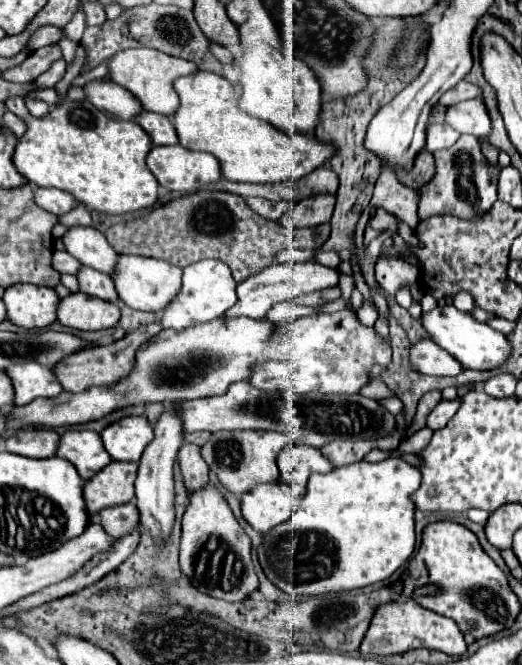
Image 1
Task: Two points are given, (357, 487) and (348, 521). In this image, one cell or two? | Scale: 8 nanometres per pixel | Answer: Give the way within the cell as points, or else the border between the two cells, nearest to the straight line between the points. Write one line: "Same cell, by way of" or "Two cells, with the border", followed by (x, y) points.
Same cell, by way of (358, 504)

